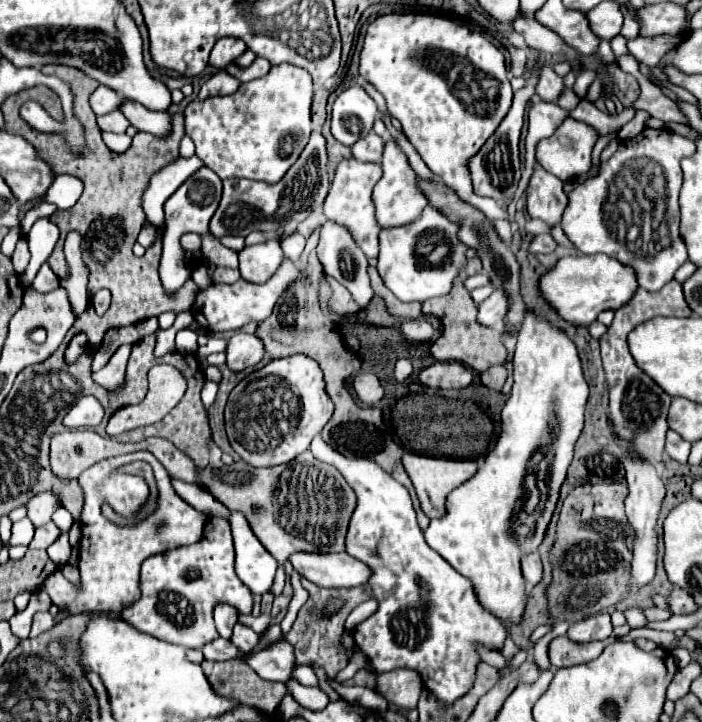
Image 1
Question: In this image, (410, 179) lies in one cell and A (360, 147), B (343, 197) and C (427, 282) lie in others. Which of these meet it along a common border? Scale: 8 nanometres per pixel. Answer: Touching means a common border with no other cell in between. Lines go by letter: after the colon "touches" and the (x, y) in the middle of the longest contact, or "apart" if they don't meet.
A: touches (382, 150)
B: touches (373, 199)
C: touches (407, 223)

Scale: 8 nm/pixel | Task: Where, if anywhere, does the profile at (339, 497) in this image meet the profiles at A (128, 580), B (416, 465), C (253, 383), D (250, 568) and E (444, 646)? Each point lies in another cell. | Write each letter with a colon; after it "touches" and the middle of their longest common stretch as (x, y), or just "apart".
A: touches (163, 466)
B: apart
C: touches (275, 465)
D: touches (260, 543)
E: touches (347, 484)

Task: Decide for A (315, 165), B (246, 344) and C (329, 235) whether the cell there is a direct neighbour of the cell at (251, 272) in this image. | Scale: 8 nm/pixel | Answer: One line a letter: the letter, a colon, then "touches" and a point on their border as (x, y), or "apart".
A: touches (279, 227)
B: apart
C: apart

